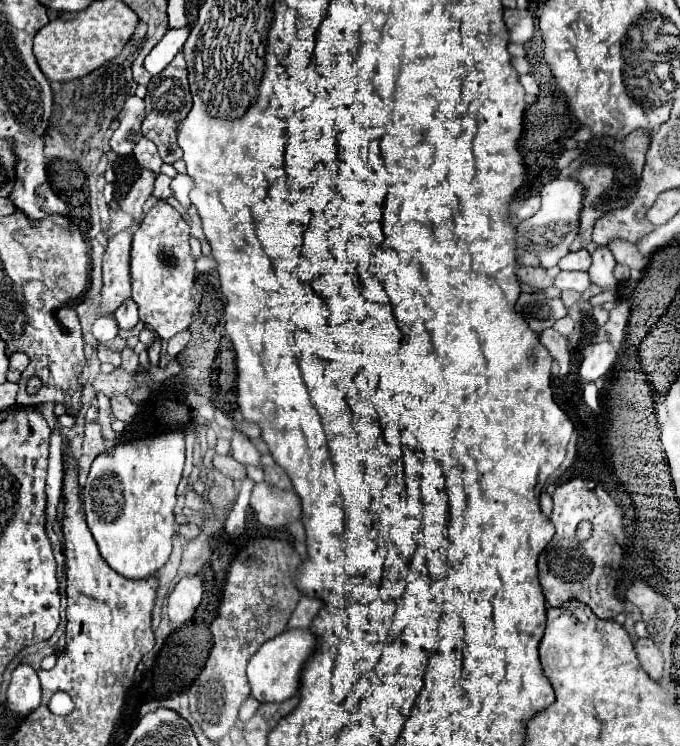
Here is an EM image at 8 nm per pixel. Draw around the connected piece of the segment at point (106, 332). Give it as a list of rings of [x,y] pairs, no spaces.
[[[99,318],[99,320],[93,322],[93,336],[101,342],[115,338],[117,330],[119,330],[119,326],[113,318]]]

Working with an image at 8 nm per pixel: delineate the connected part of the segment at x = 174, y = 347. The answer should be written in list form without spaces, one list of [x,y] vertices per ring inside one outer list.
[[[183,330],[183,332],[179,332],[179,334],[175,334],[171,340],[169,340],[169,346],[167,346],[167,354],[169,356],[177,356],[185,346],[187,346],[187,342],[189,342],[189,338],[191,338],[191,334],[187,332],[187,330]]]

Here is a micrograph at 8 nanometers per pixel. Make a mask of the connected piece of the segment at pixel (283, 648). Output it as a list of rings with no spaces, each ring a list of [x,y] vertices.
[[[305,628],[305,630],[287,630],[273,640],[267,640],[255,656],[247,664],[247,678],[251,684],[251,694],[259,702],[283,702],[299,692],[299,680],[301,672],[305,668],[305,662],[317,648],[317,638],[315,634]]]

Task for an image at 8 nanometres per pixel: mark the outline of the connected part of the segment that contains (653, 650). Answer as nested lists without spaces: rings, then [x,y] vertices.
[[[639,638],[635,642],[635,654],[637,654],[637,660],[641,662],[641,668],[649,674],[649,678],[659,680],[661,672],[663,672],[663,654],[661,654],[661,650],[649,638]]]

